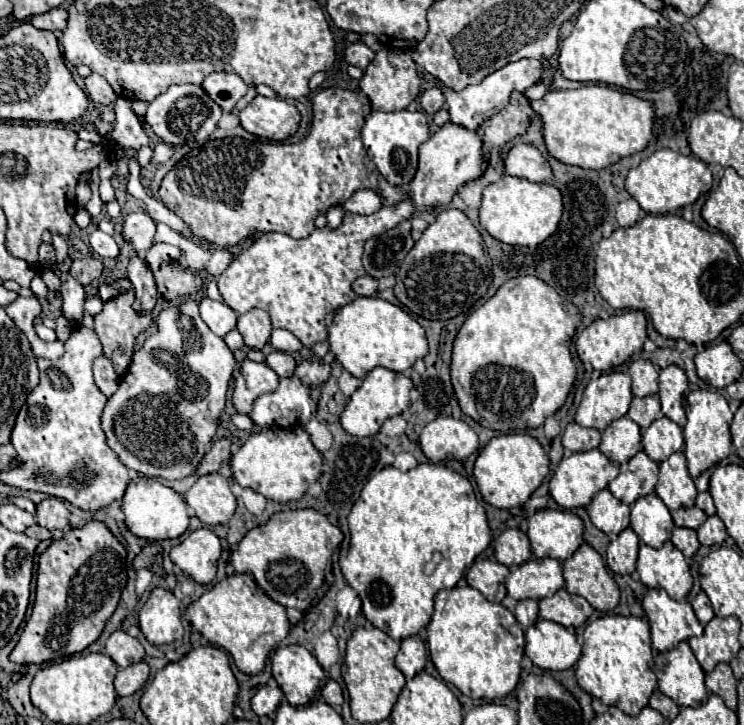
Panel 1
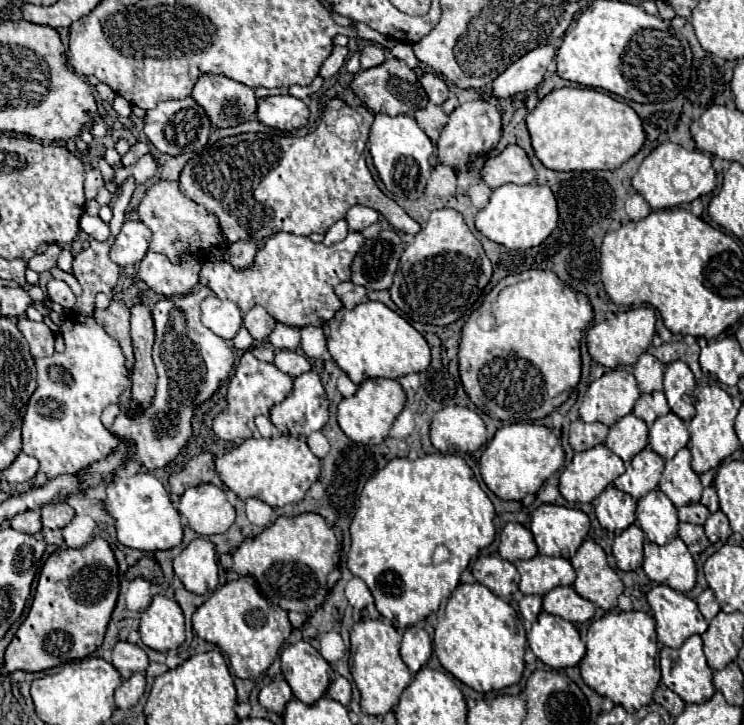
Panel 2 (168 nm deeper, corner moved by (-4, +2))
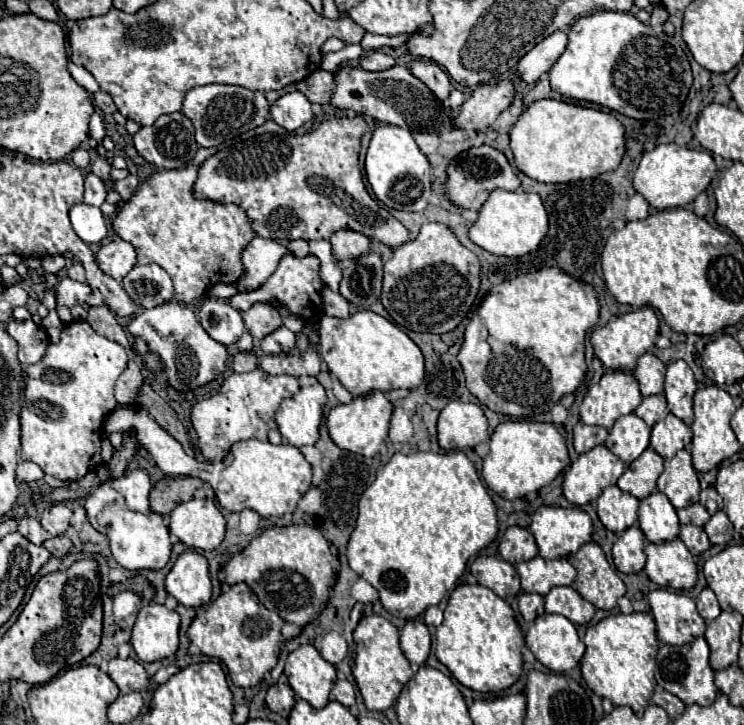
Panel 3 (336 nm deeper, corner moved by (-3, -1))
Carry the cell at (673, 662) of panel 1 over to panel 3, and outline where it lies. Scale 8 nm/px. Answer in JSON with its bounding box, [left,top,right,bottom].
[657,637,717,705]

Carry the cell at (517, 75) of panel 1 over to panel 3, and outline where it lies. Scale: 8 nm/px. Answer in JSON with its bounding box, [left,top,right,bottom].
[517,31,567,83]

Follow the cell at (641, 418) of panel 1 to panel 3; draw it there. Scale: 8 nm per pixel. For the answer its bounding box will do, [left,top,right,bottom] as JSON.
[635,393,669,427]

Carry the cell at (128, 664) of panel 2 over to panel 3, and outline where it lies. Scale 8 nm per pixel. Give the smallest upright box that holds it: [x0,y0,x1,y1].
[107,657,149,693]

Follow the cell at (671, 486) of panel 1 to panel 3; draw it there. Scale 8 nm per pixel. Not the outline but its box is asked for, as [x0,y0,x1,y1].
[657,449,699,509]

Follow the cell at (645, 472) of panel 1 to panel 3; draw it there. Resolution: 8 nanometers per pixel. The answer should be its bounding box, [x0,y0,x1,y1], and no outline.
[617,447,663,499]

